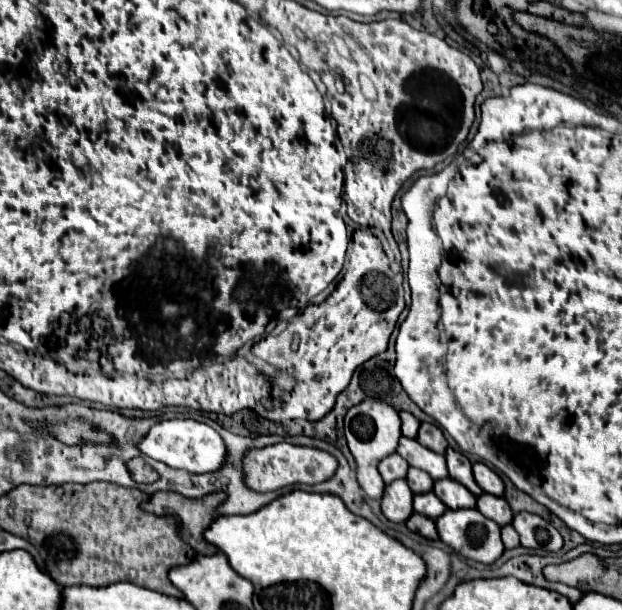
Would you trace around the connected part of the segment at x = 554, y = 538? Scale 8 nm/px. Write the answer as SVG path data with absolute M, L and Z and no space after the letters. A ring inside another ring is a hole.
M516 513L512 527L520 535L520 545L522 547L532 547L532 549L546 549L546 551L560 551L562 549L562 535L558 529L542 519L540 515L534 513Z

